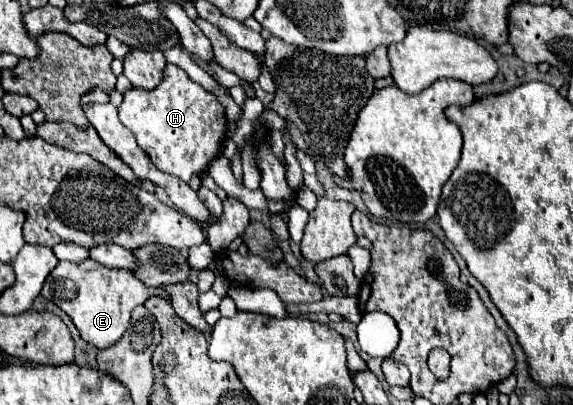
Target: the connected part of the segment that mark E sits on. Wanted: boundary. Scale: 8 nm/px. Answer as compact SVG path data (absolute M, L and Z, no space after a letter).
M88 259L84 263L72 263L72 261L60 261L54 271L48 275L42 293L44 299L56 303L62 311L70 315L76 329L80 331L82 339L98 349L110 347L124 335L130 323L132 309L148 299L150 289L142 285L132 271L124 269L108 269L94 259Z

